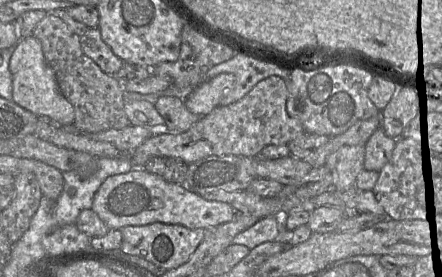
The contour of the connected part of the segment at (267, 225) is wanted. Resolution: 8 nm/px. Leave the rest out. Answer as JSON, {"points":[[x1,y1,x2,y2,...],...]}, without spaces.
{"points":[[274,216,264,217,245,231,239,233,232,243,253,249,266,242,284,241,283,229,282,218]]}

